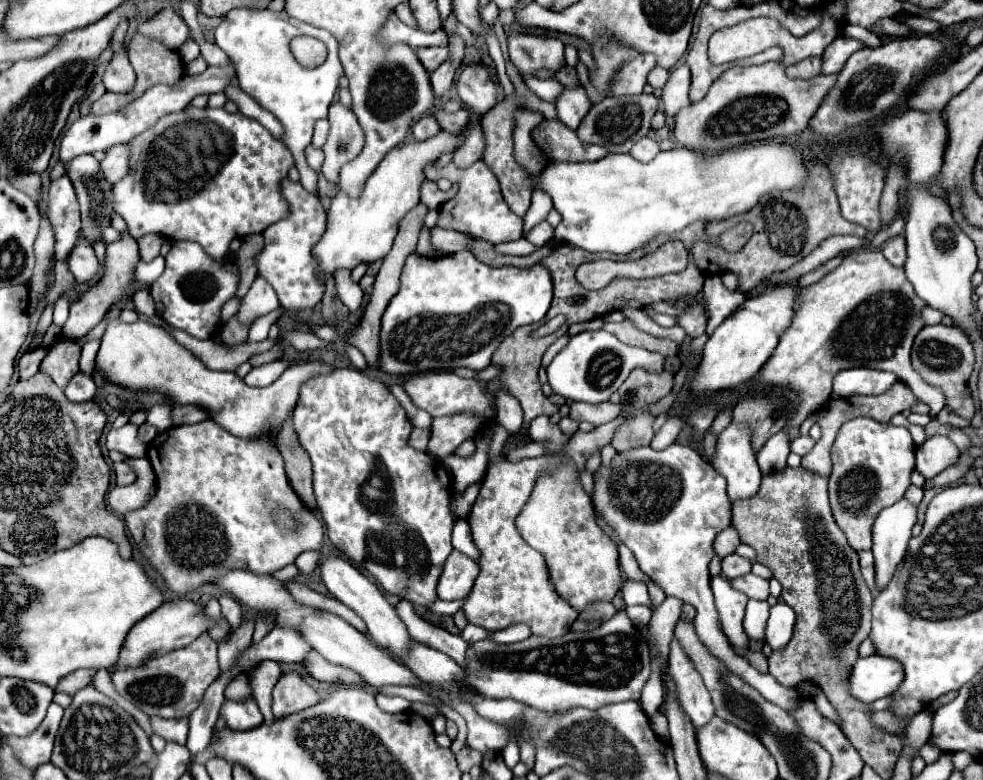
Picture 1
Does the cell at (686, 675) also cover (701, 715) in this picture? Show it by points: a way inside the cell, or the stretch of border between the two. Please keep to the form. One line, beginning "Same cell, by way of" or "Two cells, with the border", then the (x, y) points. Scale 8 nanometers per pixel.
Same cell, by way of (694, 711)

